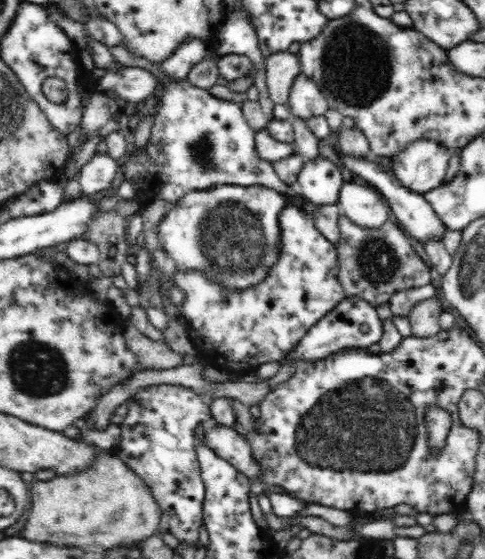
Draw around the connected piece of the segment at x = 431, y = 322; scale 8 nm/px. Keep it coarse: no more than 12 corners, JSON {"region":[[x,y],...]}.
{"region":[[427,294],[408,315],[412,335],[419,338],[441,330],[438,298]]}

